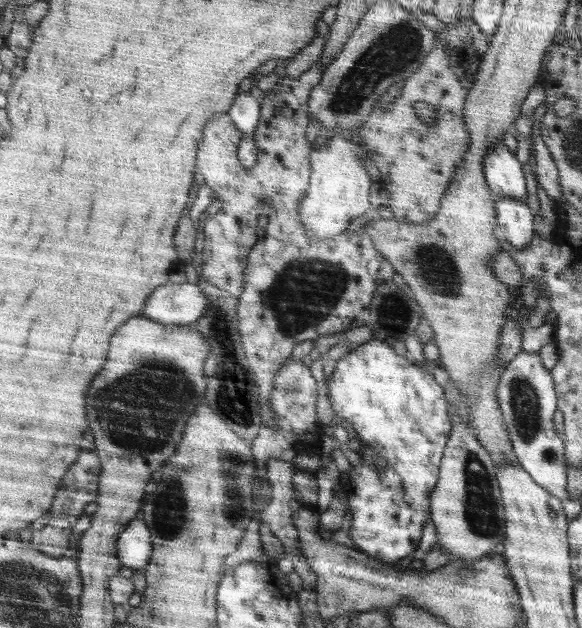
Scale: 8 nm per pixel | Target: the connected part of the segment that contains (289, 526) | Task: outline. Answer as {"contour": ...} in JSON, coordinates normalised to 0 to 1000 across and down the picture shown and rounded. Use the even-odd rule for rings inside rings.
{"contour":[[[466,729],[459,737],[460,764],[467,775],[467,796],[464,803],[447,817],[443,826],[457,833],[466,847],[485,863],[490,874],[490,889],[498,890],[507,900],[505,908],[521,924],[521,936],[524,939],[541,938],[545,930],[543,911],[536,901],[526,893],[526,887],[515,874],[515,857],[512,844],[507,839],[505,820],[509,817],[510,803],[505,799],[502,758],[509,753],[509,745],[503,740],[503,731],[497,734]]]}

